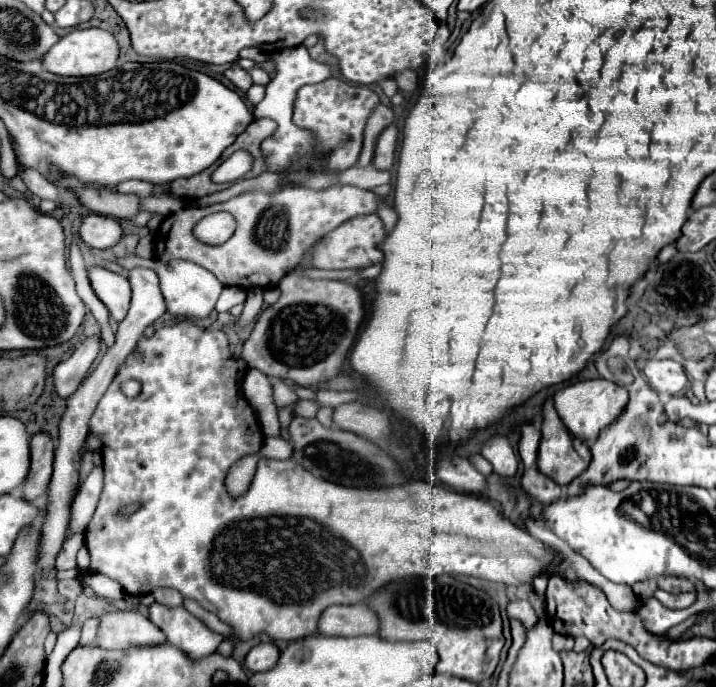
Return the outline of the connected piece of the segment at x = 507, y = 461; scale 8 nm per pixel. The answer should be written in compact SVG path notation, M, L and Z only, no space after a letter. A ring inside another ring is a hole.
M503 436L491 438L491 440L483 446L481 454L493 464L493 470L495 470L497 474L507 476L507 478L513 478L513 476L517 474L517 466L519 466L517 456L515 456L515 452L511 450L509 442L507 442Z

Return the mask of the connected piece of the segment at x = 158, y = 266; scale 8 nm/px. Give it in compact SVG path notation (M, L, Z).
M141 258L139 266L147 266L157 272L167 310L177 318L205 318L205 316L209 316L209 312L215 308L215 302L223 290L221 282L217 282L217 278L213 278L213 274L209 274L209 270L201 270L201 266L197 266L193 262L181 262L181 260L157 262L153 258L149 258L149 260Z

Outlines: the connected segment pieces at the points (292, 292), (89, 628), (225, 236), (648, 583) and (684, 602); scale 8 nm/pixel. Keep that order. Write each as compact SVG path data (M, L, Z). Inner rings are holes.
M301 270L285 274L285 278L279 282L279 288L281 298L273 306L261 310L253 324L251 336L243 344L241 358L247 362L249 368L257 368L267 376L289 378L299 386L315 386L317 382L335 378L347 358L347 352L365 316L361 292L355 286L339 280L309 280L301 274Z
M97 618L88 619L82 628L80 644L83 646L91 645L97 636L98 629L99 620ZM93 626L95 626L95 630L93 630Z
M209 214L195 226L195 236L205 244L221 244L231 238L235 220L231 214Z
M646 580L643 582L637 582L637 584L633 585L633 591L636 596L645 600L653 597L654 592L658 589L656 580Z
M657 590L655 592L655 598L665 606L665 608L671 608L671 610L681 610L681 608L687 608L695 602L697 594L669 594L669 592L663 592L663 590Z

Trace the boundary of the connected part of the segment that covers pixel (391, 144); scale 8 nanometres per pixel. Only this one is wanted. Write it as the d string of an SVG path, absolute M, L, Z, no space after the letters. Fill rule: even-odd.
M391 124L377 138L373 166L379 170L391 170L395 162L395 148L397 148L397 128L395 124Z

